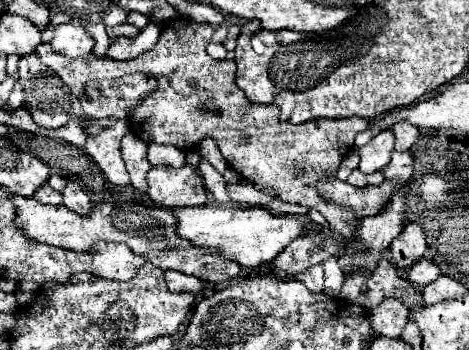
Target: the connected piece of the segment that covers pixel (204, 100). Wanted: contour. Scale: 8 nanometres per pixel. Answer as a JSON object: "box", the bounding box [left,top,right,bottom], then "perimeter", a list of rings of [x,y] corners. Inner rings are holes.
{"box":[36,16,370,238],"perimeter":[[[178,16],[170,22],[166,22],[158,44],[150,52],[144,52],[134,60],[120,61],[109,57],[99,58],[93,54],[68,59],[58,54],[47,42],[40,44],[36,52],[38,54],[40,52],[42,62],[48,68],[54,68],[56,74],[64,80],[64,84],[70,88],[70,92],[78,98],[82,98],[84,84],[90,80],[118,78],[118,76],[132,74],[132,72],[154,74],[156,82],[158,82],[158,90],[154,94],[150,94],[148,98],[144,98],[144,102],[132,112],[132,116],[128,118],[130,132],[140,136],[144,142],[172,144],[180,150],[196,148],[204,136],[212,136],[216,140],[224,160],[228,162],[228,166],[232,170],[236,170],[242,178],[254,182],[256,186],[270,186],[270,188],[278,190],[280,200],[284,200],[284,202],[316,208],[326,218],[332,234],[352,234],[352,238],[354,238],[354,232],[356,232],[360,222],[356,222],[356,218],[352,218],[352,214],[348,214],[348,210],[340,210],[340,206],[324,202],[318,196],[314,184],[320,178],[336,174],[342,158],[354,148],[356,134],[360,130],[366,130],[370,122],[364,118],[340,118],[340,120],[316,118],[312,122],[292,126],[288,120],[280,120],[278,118],[280,108],[276,104],[260,106],[260,104],[248,102],[248,98],[244,96],[244,92],[236,84],[236,62],[234,60],[214,60],[208,56],[206,46],[210,44],[212,34],[214,34],[214,28],[210,24],[198,24],[186,16]]]}

